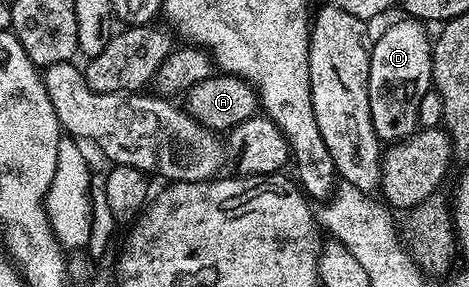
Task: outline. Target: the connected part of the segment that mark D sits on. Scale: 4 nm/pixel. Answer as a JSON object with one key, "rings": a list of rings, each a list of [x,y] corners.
{"rings":[[[402,17],[384,29],[371,45],[369,65],[369,109],[373,129],[384,144],[392,145],[410,138],[419,127],[421,97],[432,90],[432,36],[418,19]]]}

